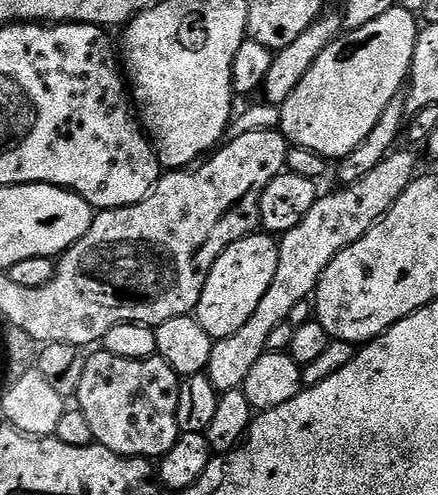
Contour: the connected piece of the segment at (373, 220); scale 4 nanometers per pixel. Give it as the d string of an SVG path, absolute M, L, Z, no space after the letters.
M394 150L361 183L350 183L342 186L342 191L333 191L330 195L322 194L311 205L307 217L295 225L295 229L286 231L279 239L279 269L275 269L275 281L271 289L263 293L259 309L251 313L251 321L226 339L218 339L211 349L211 361L207 374L211 385L218 393L223 391L240 391L251 373L255 361L267 351L267 337L275 330L275 325L283 325L288 320L295 305L306 302L316 292L317 282L323 277L327 265L335 261L343 249L355 245L373 226L384 219L387 212L403 197L405 190L414 179L418 178L417 159L409 151Z

